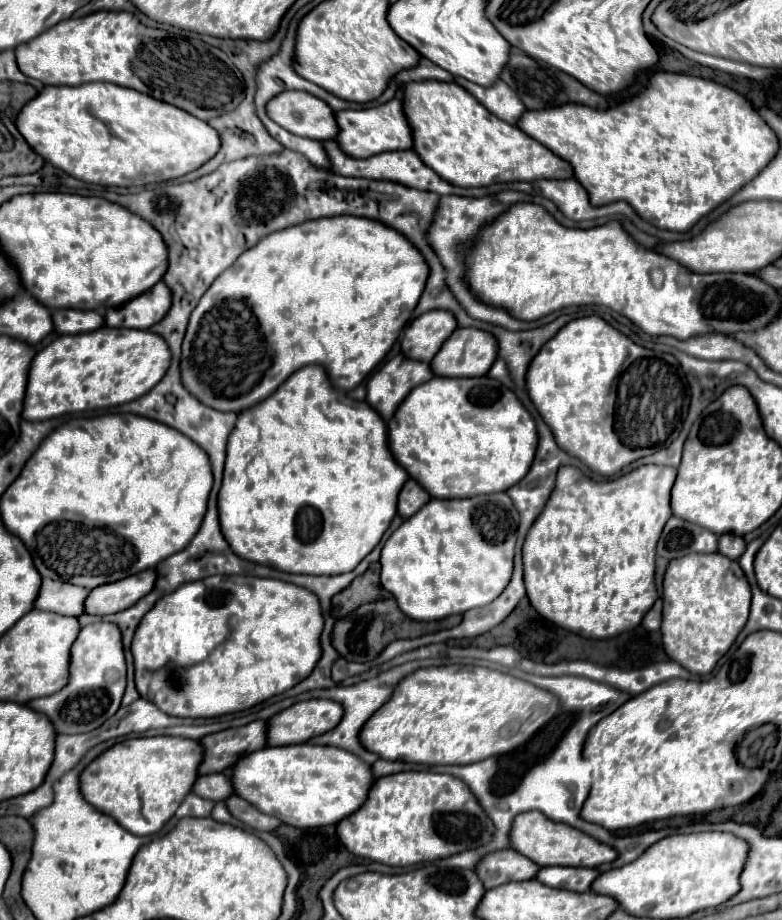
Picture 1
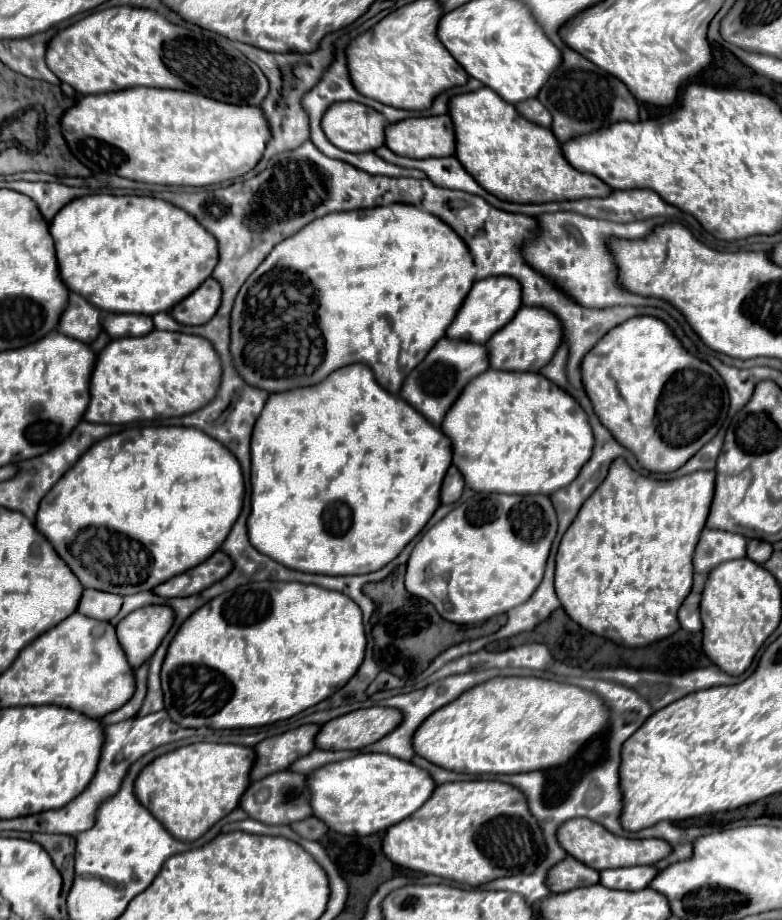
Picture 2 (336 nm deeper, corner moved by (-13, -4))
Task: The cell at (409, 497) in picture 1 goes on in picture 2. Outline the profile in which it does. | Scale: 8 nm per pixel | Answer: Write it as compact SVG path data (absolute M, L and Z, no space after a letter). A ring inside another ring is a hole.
M450 466L444 476L444 482L442 482L440 504L454 504L462 496L462 490L464 490L464 480L462 480L460 472L454 466Z

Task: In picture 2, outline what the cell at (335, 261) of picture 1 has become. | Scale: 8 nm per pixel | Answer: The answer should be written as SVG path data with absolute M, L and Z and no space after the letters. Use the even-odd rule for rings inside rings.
M390 204L390 206L378 206L370 210L350 210L350 212L338 212L338 214L326 214L310 224L306 224L302 230L292 234L290 238L282 240L274 250L268 254L268 258L248 276L248 280L242 284L242 288L236 294L234 308L230 314L230 354L236 372L242 376L242 380L254 388L266 390L266 392L286 392L302 386L314 386L322 382L330 372L348 366L348 364L368 364L374 372L376 382L388 390L390 394L398 394L404 378L422 362L422 358L428 354L428 350L446 334L446 328L454 320L460 304L464 302L470 286L474 282L474 262L466 248L466 244L458 238L458 234L438 220L436 216L424 212L422 208L410 206L410 204ZM310 284L316 288L316 318L318 318L318 330L324 338L324 352L310 352Z

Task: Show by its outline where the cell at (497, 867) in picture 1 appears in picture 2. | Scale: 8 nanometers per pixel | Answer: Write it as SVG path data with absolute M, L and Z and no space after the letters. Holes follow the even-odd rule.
M572 856L554 864L546 876L546 886L550 892L564 892L570 888L590 886L596 882L598 882L598 870L584 866Z

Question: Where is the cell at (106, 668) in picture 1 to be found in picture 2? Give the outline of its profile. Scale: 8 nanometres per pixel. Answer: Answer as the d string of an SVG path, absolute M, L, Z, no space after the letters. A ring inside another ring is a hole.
M144 606L130 612L118 622L118 642L132 670L138 670L150 660L150 656L170 630L172 620L174 612L168 606Z

